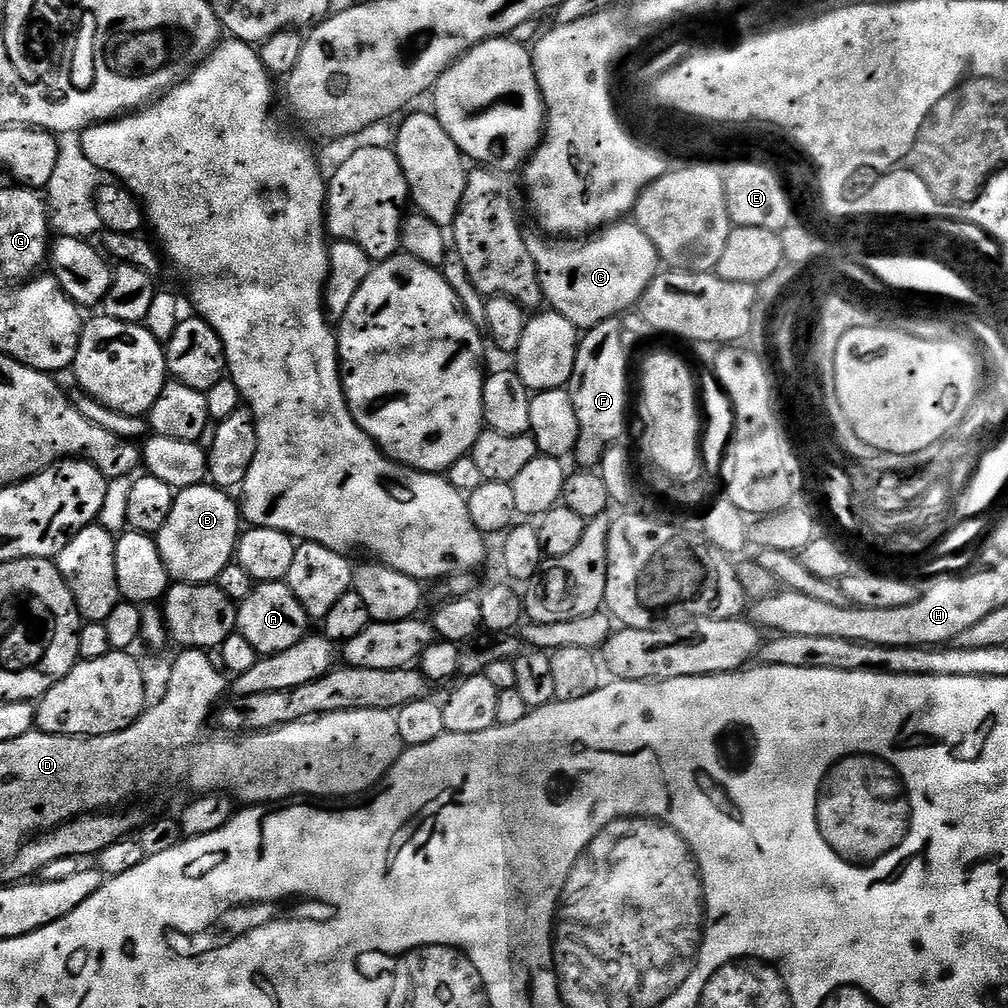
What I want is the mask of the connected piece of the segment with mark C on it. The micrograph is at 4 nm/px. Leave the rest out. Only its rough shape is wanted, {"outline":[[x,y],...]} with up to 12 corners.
{"outline":[[635,222],[528,240],[577,330],[639,305],[662,268]]}

